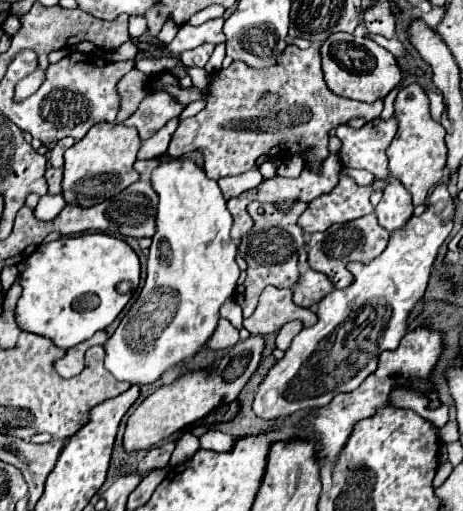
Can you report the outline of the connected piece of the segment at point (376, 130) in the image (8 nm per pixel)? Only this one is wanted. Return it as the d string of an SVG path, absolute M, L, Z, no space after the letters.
M380 117L366 123L362 129L346 125L335 129L335 135L342 141L340 159L346 167L366 169L380 179L388 179L388 157L386 147L396 135L396 121L382 121Z

